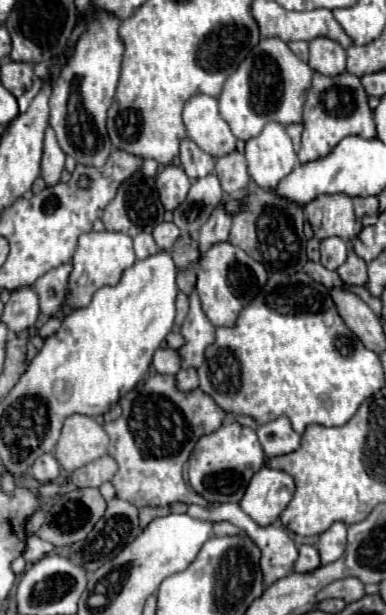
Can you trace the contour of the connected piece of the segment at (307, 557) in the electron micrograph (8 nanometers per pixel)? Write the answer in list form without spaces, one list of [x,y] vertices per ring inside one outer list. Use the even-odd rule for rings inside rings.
[[[301,545],[299,547],[299,561],[295,561],[293,571],[295,573],[311,573],[315,569],[321,567],[321,559],[319,559],[319,551],[313,545]]]

